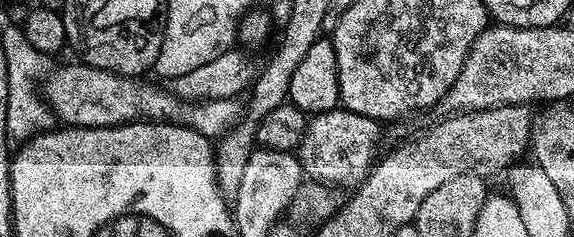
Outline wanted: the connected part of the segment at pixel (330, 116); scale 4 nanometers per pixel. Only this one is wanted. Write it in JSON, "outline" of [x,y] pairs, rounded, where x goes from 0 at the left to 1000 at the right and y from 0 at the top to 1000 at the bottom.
{"outline":[[[598,451],[549,481],[531,523],[530,570],[519,616],[519,658],[531,734],[564,789],[587,781],[592,797],[618,802],[639,759],[643,717],[657,675],[655,624],[662,612],[662,544],[664,515],[646,511],[641,494],[613,477]]]}

